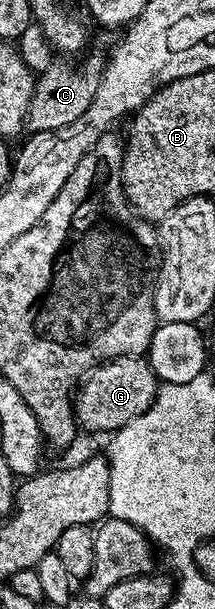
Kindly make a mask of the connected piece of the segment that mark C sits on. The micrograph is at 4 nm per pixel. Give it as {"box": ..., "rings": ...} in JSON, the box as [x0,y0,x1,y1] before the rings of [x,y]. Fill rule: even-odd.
{"box":[25,53,105,134],"rings":[[[90,53],[82,58],[84,61],[76,69],[67,62],[70,60],[59,59],[44,73],[38,74],[25,122],[28,134],[69,127],[69,123],[81,119],[81,115],[89,111],[89,103],[93,103],[93,95],[97,95],[97,87],[105,64],[104,54]]]}

